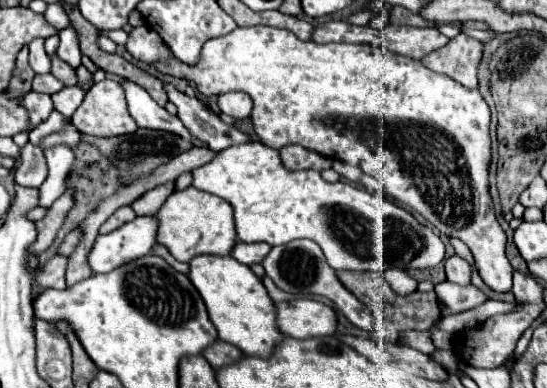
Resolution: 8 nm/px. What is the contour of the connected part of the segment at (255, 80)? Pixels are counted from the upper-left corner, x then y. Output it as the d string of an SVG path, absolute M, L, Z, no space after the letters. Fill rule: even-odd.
M256 25L256 27L236 27L232 33L224 35L224 37L216 37L206 41L204 49L202 49L202 59L196 65L186 65L180 61L172 61L168 65L156 65L162 73L168 75L176 75L182 79L188 79L192 83L196 83L196 89L210 97L210 95L222 95L222 93L230 93L230 91L244 91L252 97L254 101L254 109L252 109L252 123L254 123L254 131L260 137L262 143L266 143L268 147L274 149L282 149L284 145L290 143L298 143L302 147L308 147L312 151L318 151L330 159L340 159L346 163L352 163L356 167L360 167L364 173L376 177L378 181L382 181L386 193L408 205L410 209L418 211L426 221L430 221L442 235L448 237L458 237L462 239L468 249L474 255L476 261L476 269L482 277L482 281L494 289L494 291L510 291L512 289L512 265L506 257L506 233L500 227L498 219L496 219L496 211L494 211L494 201L490 195L490 187L488 187L488 169L490 169L490 161L492 161L492 151L490 151L490 107L484 101L484 97L480 95L478 89L466 89L462 83L454 81L452 77L444 75L444 73L434 73L428 67L424 67L420 61L398 55L398 53L390 53L390 51L382 51L380 47L374 45L346 45L346 43L324 43L318 45L314 41L300 41L292 31L284 31L284 29L274 29L274 27L264 27L264 25Z

